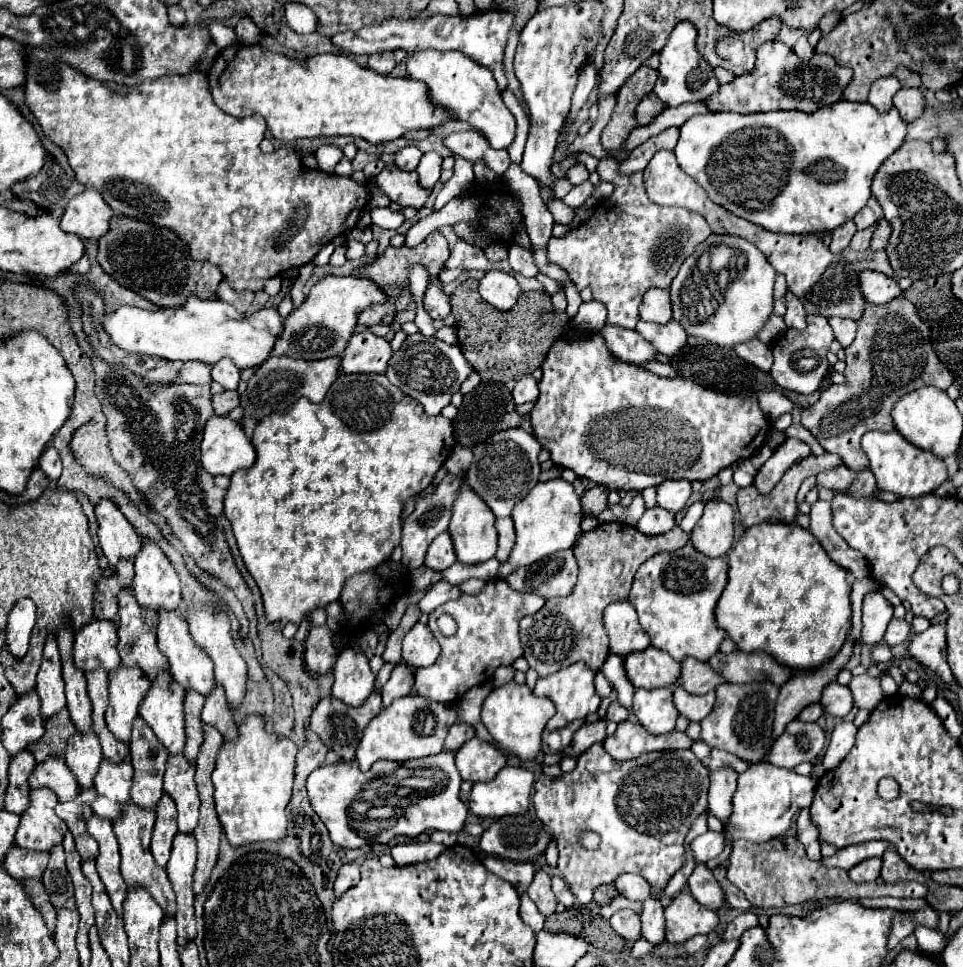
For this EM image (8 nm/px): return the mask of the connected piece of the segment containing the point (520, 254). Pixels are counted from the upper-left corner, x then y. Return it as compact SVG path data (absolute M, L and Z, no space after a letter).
M512 244L510 246L510 266L514 272L520 272L520 274L526 274L526 276L536 276L538 274L538 268L534 266L534 260L532 260L532 254L524 248L520 248L518 244Z

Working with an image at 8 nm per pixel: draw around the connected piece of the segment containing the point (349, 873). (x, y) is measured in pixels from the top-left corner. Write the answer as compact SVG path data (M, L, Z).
M344 864L338 872L338 878L334 882L334 892L336 896L342 896L348 888L356 886L360 880L360 866L358 864Z

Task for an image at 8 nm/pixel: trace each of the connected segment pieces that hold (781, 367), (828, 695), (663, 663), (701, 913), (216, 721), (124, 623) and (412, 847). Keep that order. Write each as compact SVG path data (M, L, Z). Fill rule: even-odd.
M808 316L808 326L804 330L788 328L786 334L782 334L782 338L778 338L778 342L772 344L774 364L770 374L776 380L776 384L798 394L812 394L814 390L818 390L822 378L830 368L826 360L826 352L832 340L834 340L834 334L830 330L828 318L822 318L822 316Z
M832 682L824 688L822 692L822 700L820 704L824 706L824 710L832 716L838 716L838 718L844 718L852 706L854 706L854 698L852 698L852 692L848 686L842 686L838 682Z
M654 646L626 656L626 674L634 688L654 690L662 686L672 686L678 682L680 668L680 662Z
M690 892L676 894L664 916L668 942L686 942L696 934L710 934L718 926L718 914L696 902Z
M214 684L212 694L204 698L202 720L216 726L222 732L224 740L234 740L238 736L238 728L232 718L232 710L230 704L226 702L226 692L222 690L222 686Z
M122 590L122 594L118 594L118 606L120 606L120 624L118 624L118 652L122 658L122 664L132 666L138 664L144 674L152 680L162 668L168 668L166 656L160 654L158 644L156 644L156 626L158 626L158 614L156 610L142 610L142 606L138 606L134 592L132 590Z
M426 842L426 844L398 844L392 848L392 858L396 862L396 866L410 866L410 864L418 864L418 862L426 862L432 860L436 856L440 856L446 850L444 844L434 844L434 842Z

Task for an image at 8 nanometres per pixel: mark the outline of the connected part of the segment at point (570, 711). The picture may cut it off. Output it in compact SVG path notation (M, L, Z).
M584 662L562 668L546 678L538 678L534 694L548 696L556 704L556 716L548 722L546 730L558 730L558 728L564 728L568 722L572 722L574 718L586 718L588 714L596 712L600 702L602 702L602 698L594 690L594 672Z

